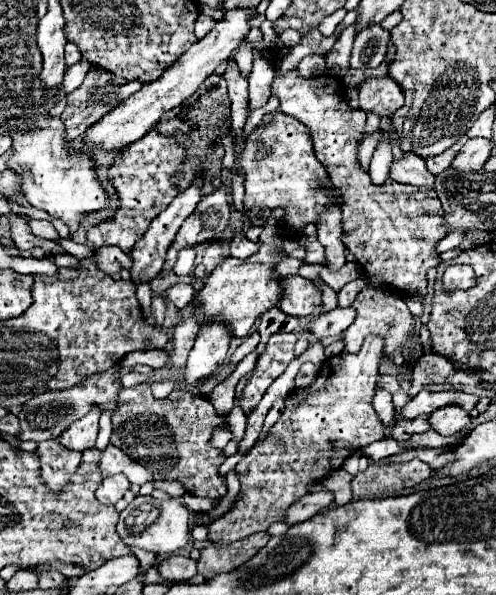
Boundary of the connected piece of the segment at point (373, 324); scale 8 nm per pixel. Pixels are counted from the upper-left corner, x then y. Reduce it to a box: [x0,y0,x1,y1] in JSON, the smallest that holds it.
[344,286,418,354]

